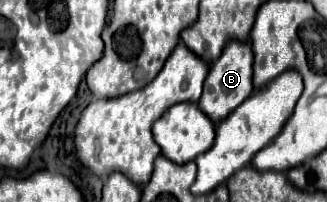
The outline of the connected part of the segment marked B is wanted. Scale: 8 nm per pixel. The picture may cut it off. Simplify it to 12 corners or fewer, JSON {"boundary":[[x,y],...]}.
{"boundary":[[250,42],[210,64],[198,106],[220,122],[254,92]]}

